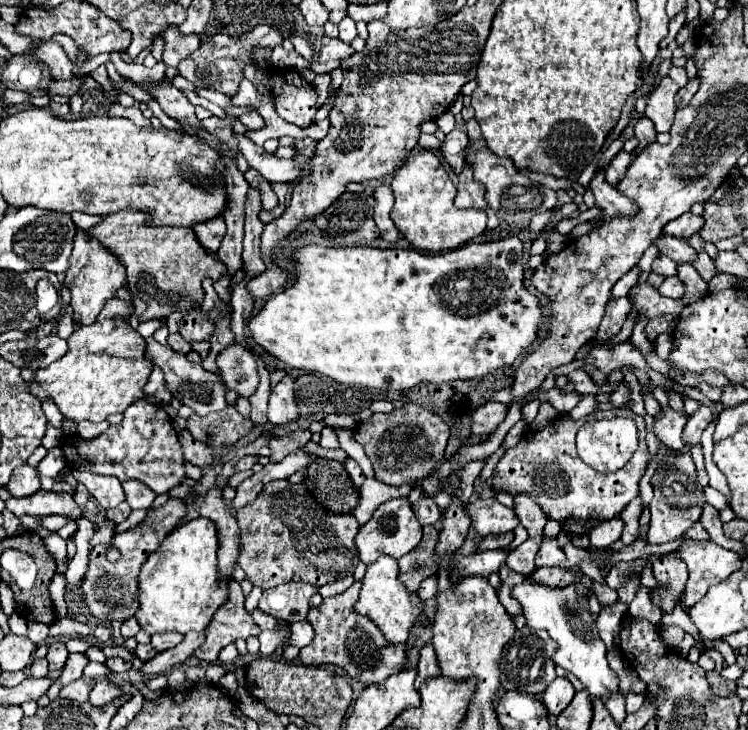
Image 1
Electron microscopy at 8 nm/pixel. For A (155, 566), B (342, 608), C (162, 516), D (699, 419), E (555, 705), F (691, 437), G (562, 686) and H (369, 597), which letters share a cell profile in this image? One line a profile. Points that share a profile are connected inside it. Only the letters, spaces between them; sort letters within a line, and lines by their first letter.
A
B
C
D F
E G
H

